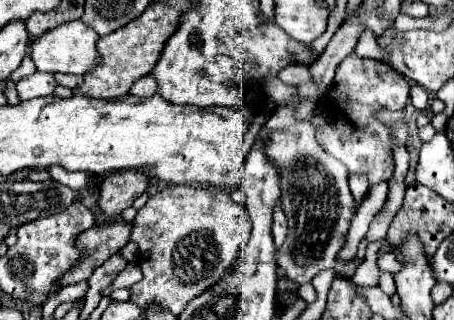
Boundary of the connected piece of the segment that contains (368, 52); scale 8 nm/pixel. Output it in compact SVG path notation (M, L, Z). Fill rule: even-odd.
M362 35L360 41L358 41L358 45L356 45L356 49L354 49L354 53L358 57L380 59L380 61L384 59L384 53L380 53L380 49L378 49L378 45L376 45L376 41L374 41L372 35Z

